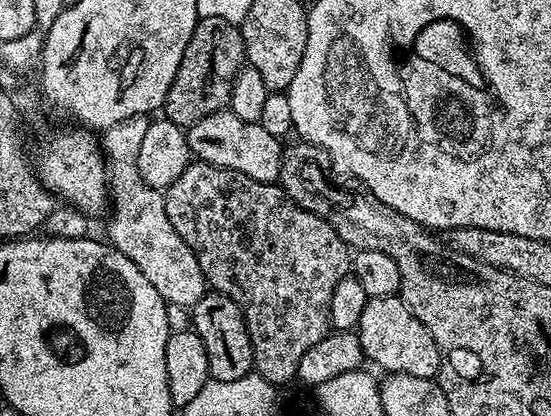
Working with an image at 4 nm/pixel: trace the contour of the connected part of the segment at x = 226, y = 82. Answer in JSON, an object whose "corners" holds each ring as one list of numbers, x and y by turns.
{"corners":[[199,17,194,26,194,34,190,34,190,42,186,42,186,54,182,54,182,66,178,66,178,74,174,74,174,82,164,99,162,109,167,123,177,124,180,129,187,130,194,122,202,122,215,112,223,112,228,108,230,94,234,86,234,78,245,67,244,43,237,25,226,22,226,18]]}

